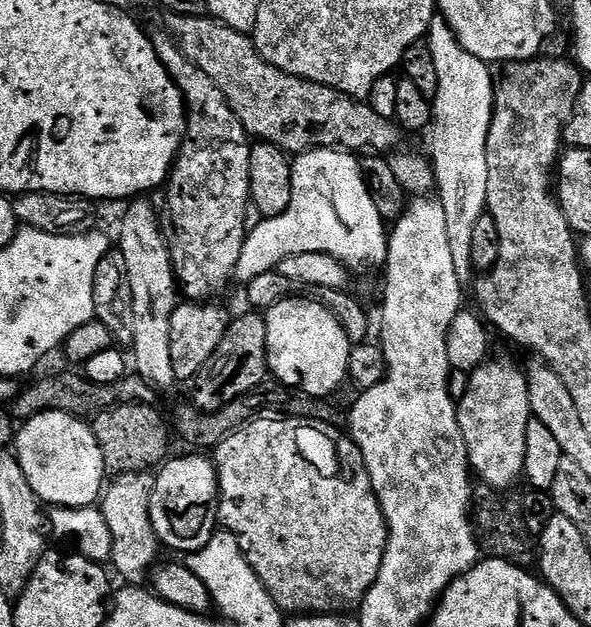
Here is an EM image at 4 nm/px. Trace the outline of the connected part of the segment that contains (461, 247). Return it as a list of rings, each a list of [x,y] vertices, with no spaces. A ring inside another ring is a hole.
[[[440,16],[432,20],[428,45],[432,60],[436,63],[436,76],[440,76],[440,88],[432,100],[428,157],[434,168],[436,198],[444,208],[444,220],[448,220],[448,244],[452,244],[452,260],[456,264],[458,277],[466,280],[472,274],[472,231],[476,228],[476,220],[487,213],[486,145],[494,111],[496,78],[490,75],[491,67],[487,63],[481,62],[462,47],[460,40],[456,40],[450,31],[450,25]]]

